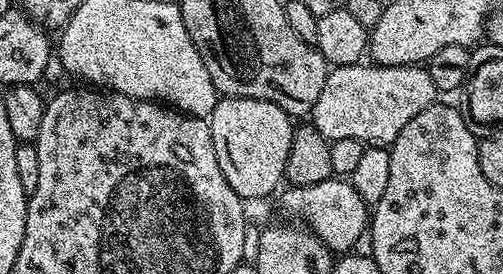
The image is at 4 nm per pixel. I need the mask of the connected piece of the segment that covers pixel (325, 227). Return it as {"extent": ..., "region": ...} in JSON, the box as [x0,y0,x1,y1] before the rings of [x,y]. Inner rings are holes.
{"extent":[282,175,369,255],"region":[[[332,175],[321,183],[313,183],[313,187],[293,185],[284,188],[282,193],[283,205],[295,216],[292,218],[298,219],[311,232],[316,233],[332,254],[343,255],[354,250],[361,235],[368,232],[369,202],[357,195],[350,180]]]}

